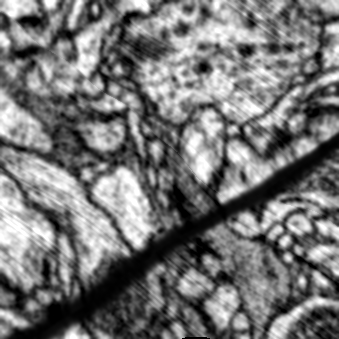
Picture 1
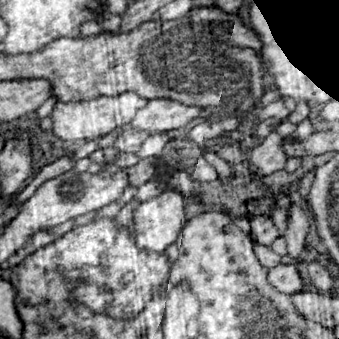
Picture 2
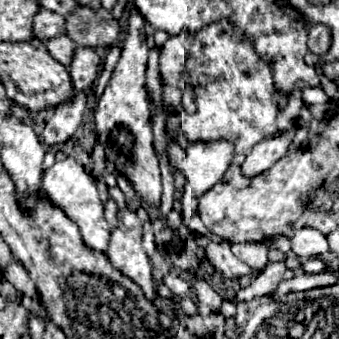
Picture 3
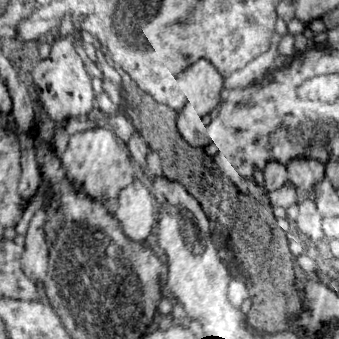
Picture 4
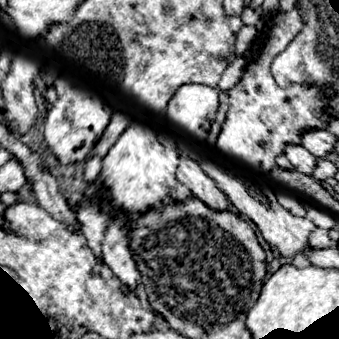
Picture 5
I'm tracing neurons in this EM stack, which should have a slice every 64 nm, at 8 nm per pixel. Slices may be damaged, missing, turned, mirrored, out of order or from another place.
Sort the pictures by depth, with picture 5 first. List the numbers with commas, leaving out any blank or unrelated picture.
5, 4, 1, 2, 3

